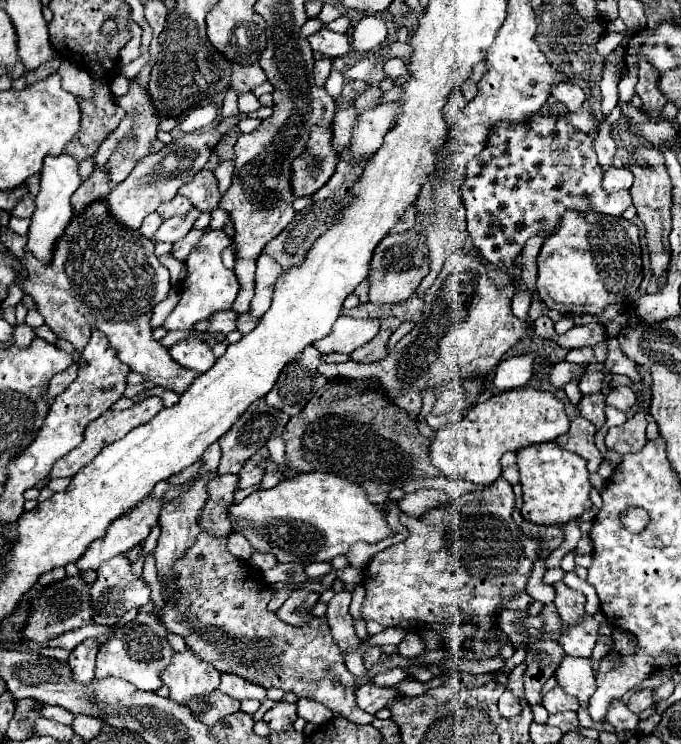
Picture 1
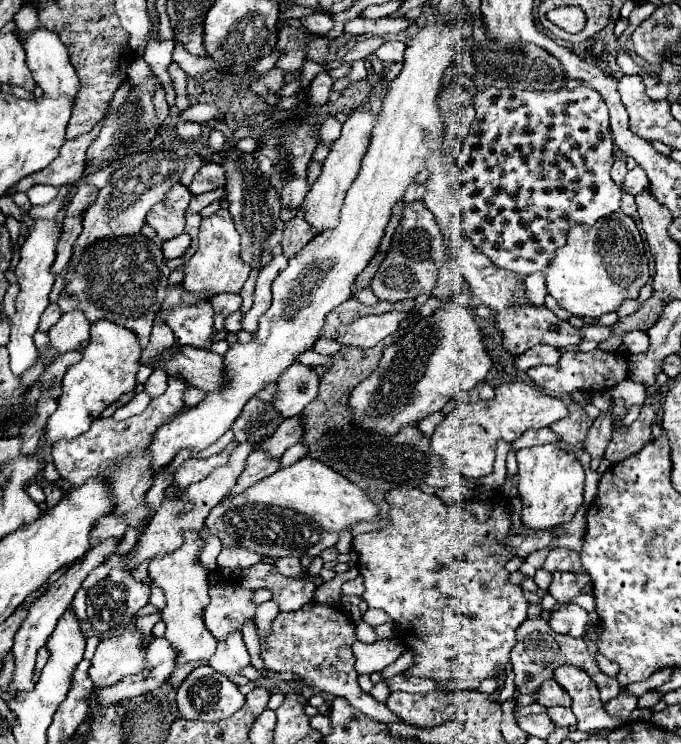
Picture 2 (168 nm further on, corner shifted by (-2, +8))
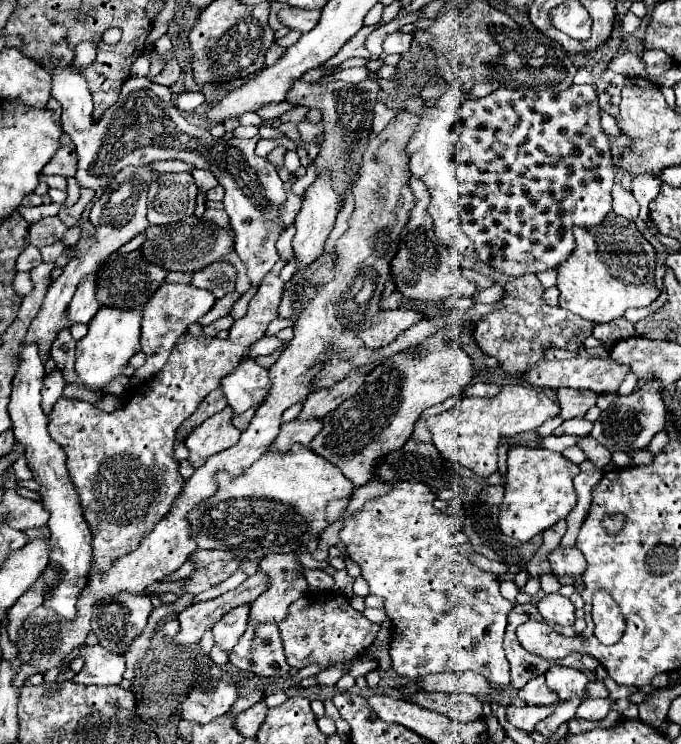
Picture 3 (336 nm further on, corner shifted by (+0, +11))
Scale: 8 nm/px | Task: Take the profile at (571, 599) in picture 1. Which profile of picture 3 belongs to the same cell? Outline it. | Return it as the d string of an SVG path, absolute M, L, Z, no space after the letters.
M568 547L568 549L554 549L550 555L548 555L548 561L550 561L550 567L552 567L552 573L556 577L576 577L580 579L582 573L586 571L586 561L582 557L582 553L576 549L576 547Z

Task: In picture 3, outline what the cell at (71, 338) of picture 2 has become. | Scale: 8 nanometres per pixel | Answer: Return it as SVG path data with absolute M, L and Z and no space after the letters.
M88 275L86 279L80 281L68 309L66 309L66 319L74 325L74 323L84 323L88 325L90 319L96 315L98 311L98 301L96 301L96 275Z

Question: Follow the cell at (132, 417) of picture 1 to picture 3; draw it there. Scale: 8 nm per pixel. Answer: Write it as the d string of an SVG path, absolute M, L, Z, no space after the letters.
M272 271L266 273L262 283L258 285L256 295L252 297L248 305L248 313L234 321L230 327L230 337L226 341L220 339L208 339L208 337L192 337L186 333L182 335L172 349L166 365L160 369L160 373L146 381L144 385L138 385L132 393L130 399L116 411L106 413L100 411L98 407L76 401L76 399L58 399L54 403L54 409L50 413L50 423L48 423L48 433L50 437L64 449L66 453L66 465L68 465L68 475L72 477L72 483L80 495L80 505L84 511L84 519L90 525L92 531L92 567L94 569L108 569L114 559L134 551L142 537L168 513L172 501L182 489L182 477L178 473L178 461L172 457L174 449L174 435L176 429L184 419L188 419L198 403L220 385L220 379L228 375L242 357L246 357L248 347L264 337L264 331L272 319L276 319L276 309L282 297L282 279L274 275Z

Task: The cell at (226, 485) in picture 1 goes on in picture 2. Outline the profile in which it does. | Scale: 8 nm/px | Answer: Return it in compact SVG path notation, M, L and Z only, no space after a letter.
M256 450L252 452L252 456L248 458L248 466L246 472L240 474L240 480L236 484L236 490L232 490L232 494L240 494L246 488L250 488L252 484L256 484L258 480L274 474L280 468L280 458L272 458L268 452L264 450Z

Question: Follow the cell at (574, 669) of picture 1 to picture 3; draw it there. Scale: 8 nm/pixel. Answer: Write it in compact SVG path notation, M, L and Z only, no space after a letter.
M550 667L550 671L546 673L546 685L558 693L558 697L562 701L568 699L586 699L586 685L588 685L588 677L572 667Z

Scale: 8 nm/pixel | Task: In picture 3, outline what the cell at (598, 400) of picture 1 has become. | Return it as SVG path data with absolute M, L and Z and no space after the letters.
M590 435L580 437L576 445L586 453L586 457L588 457L598 469L604 469L604 467L610 463L610 451L608 451L604 445L598 445L598 441L594 441L594 437L590 437Z

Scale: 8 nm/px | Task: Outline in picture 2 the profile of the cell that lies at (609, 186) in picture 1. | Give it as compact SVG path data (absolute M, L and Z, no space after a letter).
M636 166L634 170L630 170L628 174L626 174L626 180L624 180L624 190L626 192L630 192L632 196L636 196L636 194L642 194L644 190L648 190L648 178L646 178L646 172L640 168L640 166Z

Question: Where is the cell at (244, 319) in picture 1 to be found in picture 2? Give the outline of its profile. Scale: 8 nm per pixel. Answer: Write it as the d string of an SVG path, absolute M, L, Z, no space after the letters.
M236 310L236 312L232 312L228 318L226 318L226 322L224 322L224 330L226 332L240 332L242 330L242 326L240 326L240 322L242 322L242 312L240 310Z

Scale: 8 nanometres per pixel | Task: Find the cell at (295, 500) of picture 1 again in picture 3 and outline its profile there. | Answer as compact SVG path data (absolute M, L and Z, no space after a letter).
M294 445L284 455L266 451L240 477L232 479L226 473L220 473L216 495L192 509L188 521L192 525L192 535L200 549L222 549L234 553L236 557L266 557L272 553L292 553L298 549L306 549L312 539L318 539L322 535L322 531L330 525L326 519L328 503L334 499L348 499L352 491L352 481L346 479L338 471L338 467L318 457L308 447Z

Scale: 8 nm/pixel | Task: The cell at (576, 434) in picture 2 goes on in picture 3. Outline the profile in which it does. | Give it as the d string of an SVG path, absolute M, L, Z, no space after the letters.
M556 389L556 395L558 395L562 419L584 417L586 411L596 403L596 397L598 397L592 391L576 391L576 389Z

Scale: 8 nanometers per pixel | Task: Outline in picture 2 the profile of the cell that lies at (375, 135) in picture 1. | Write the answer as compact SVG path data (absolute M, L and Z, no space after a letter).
M352 112L350 118L342 126L340 138L330 146L330 154L324 160L322 174L312 184L310 192L306 194L306 198L302 202L302 208L306 208L304 218L306 218L306 222L310 224L310 228L312 228L312 232L316 236L322 234L322 232L326 232L328 228L334 228L338 224L338 216L340 216L340 208L342 208L346 190L350 188L350 184L358 176L358 172L360 172L360 160L364 158L366 146L370 144L372 124L376 124L376 114L370 114L370 112Z

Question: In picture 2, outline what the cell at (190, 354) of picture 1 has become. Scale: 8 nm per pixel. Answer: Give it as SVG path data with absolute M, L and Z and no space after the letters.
M208 300L176 304L172 310L164 312L164 322L174 330L176 342L182 346L210 348L210 336L214 332L214 310Z

